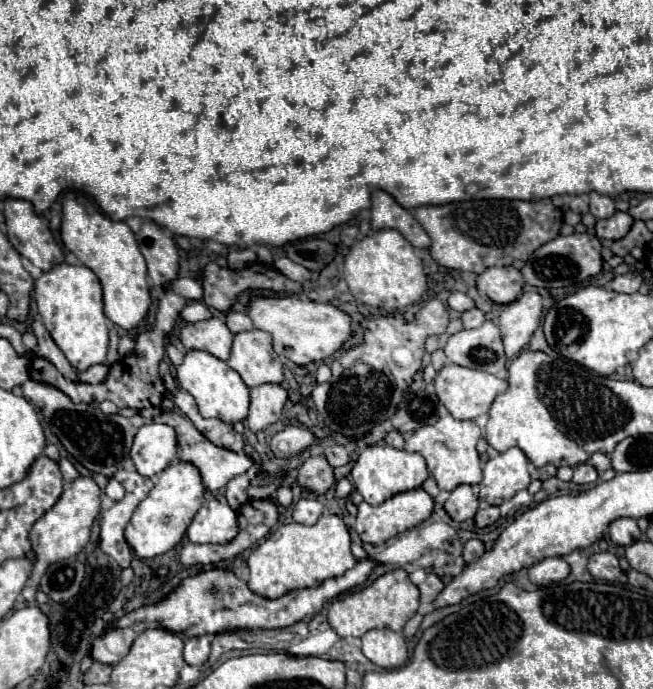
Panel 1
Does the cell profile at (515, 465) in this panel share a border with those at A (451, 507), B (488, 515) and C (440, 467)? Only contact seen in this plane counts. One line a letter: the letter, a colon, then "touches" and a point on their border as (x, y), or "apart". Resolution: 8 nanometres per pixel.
A: touches (478, 496)
B: touches (489, 504)
C: touches (481, 475)

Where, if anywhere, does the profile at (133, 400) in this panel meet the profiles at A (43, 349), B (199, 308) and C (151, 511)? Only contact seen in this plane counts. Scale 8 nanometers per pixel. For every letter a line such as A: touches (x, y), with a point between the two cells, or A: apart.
A: touches (55, 368)
B: touches (183, 307)
C: apart

